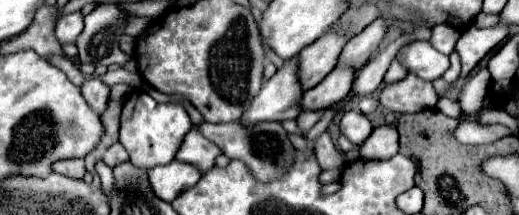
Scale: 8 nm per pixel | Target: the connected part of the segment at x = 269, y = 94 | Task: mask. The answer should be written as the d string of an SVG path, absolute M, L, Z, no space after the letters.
M298 56L282 64L282 68L264 82L260 94L252 100L252 106L240 118L246 126L254 126L264 120L296 120L300 116L300 102L304 88L298 76Z

